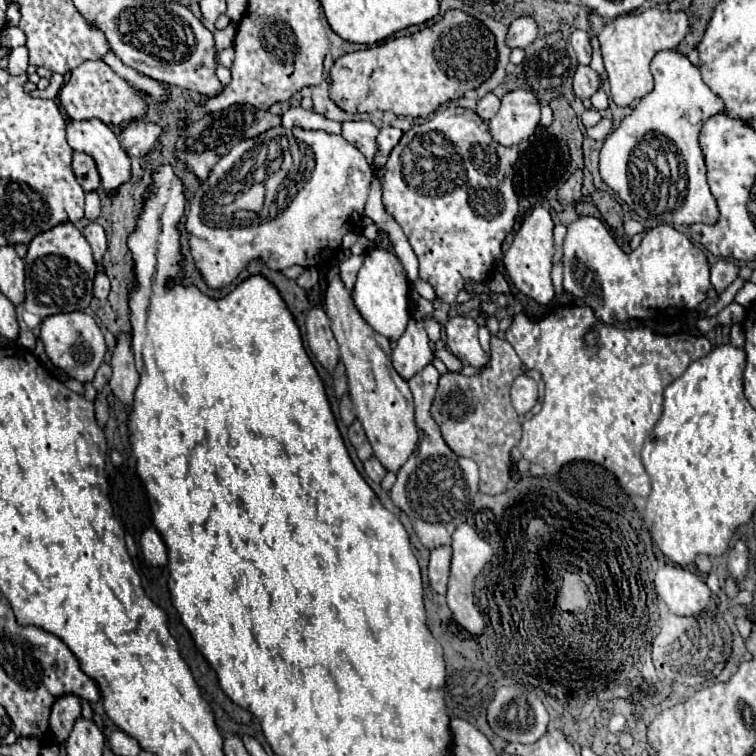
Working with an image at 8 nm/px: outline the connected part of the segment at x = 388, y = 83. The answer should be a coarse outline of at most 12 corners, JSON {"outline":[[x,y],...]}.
{"outline":[[460,10],[340,56],[350,114],[426,118],[494,66],[490,30]]}

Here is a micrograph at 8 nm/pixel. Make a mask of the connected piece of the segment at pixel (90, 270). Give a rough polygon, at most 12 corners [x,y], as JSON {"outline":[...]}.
{"outline":[[66,222],[28,244],[26,300],[40,318],[86,310],[96,262]]}

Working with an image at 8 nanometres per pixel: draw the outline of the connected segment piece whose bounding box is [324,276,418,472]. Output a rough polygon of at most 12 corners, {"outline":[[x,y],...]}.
{"outline":[[334,276],[324,310],[356,418],[390,472],[416,450],[412,392],[390,340]]}

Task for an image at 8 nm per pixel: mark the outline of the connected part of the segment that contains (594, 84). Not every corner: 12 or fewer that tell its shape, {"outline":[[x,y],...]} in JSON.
{"outline":[[578,66],[572,84],[584,100],[600,88],[600,78],[590,66]]}

